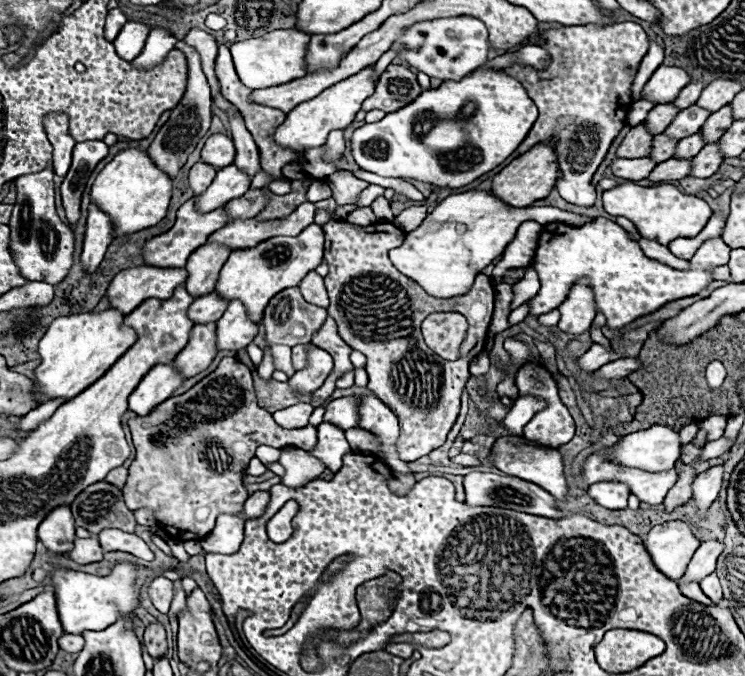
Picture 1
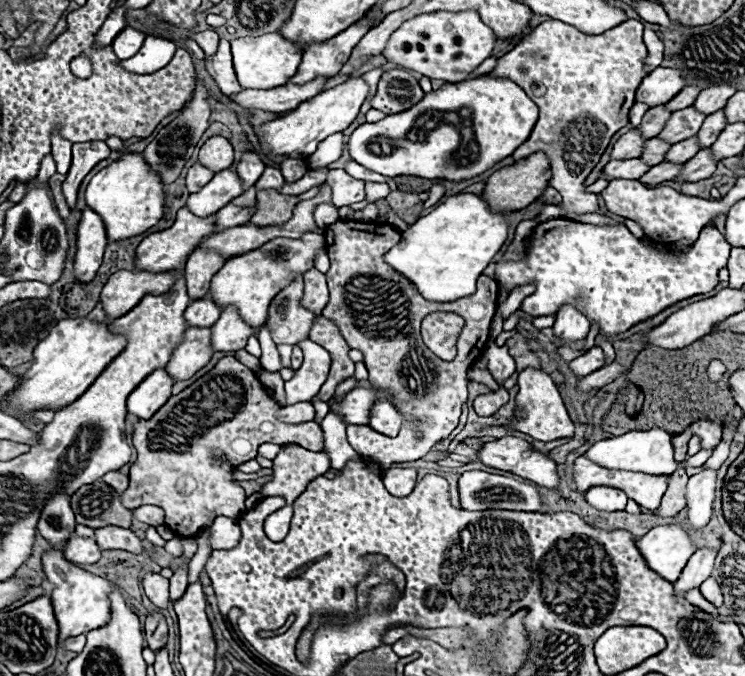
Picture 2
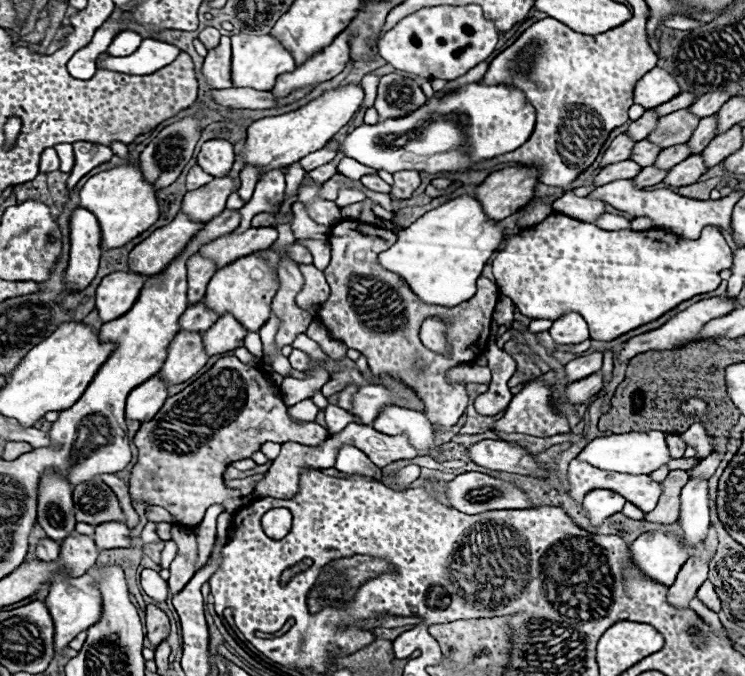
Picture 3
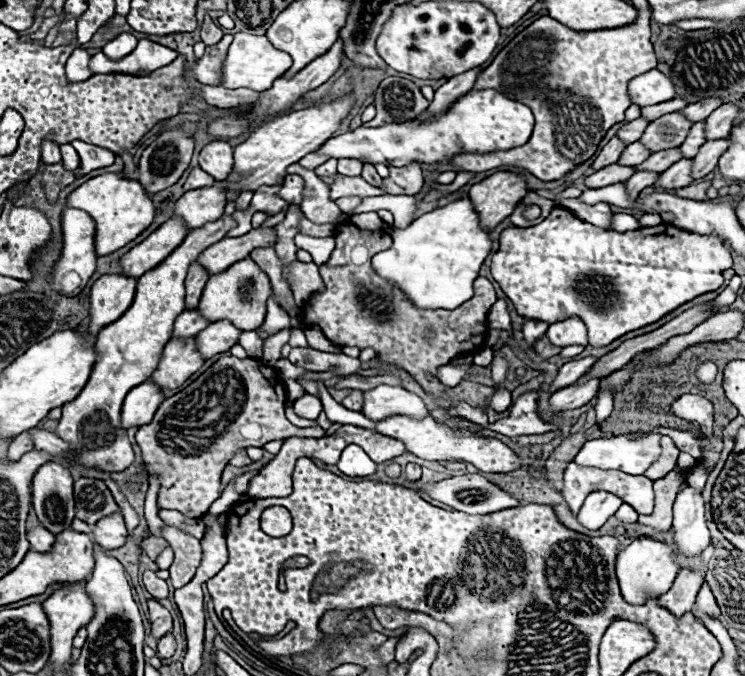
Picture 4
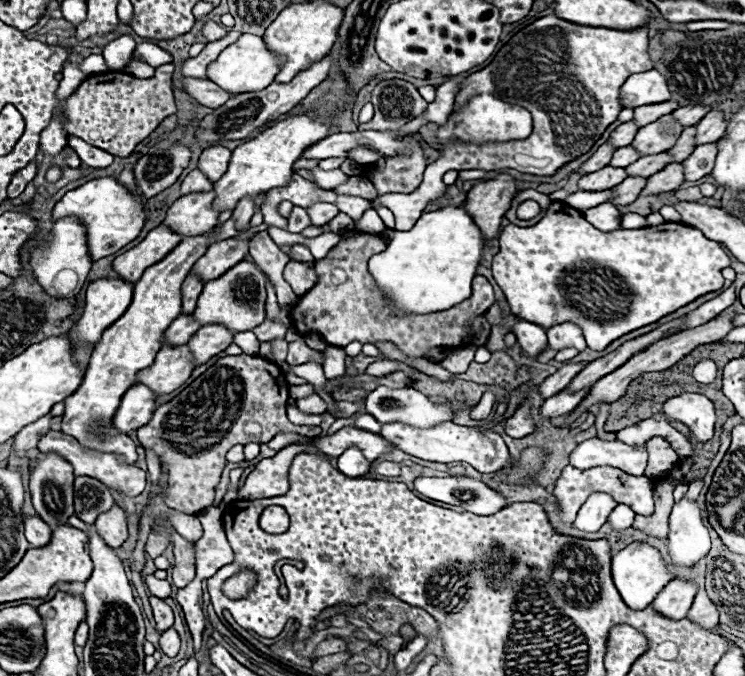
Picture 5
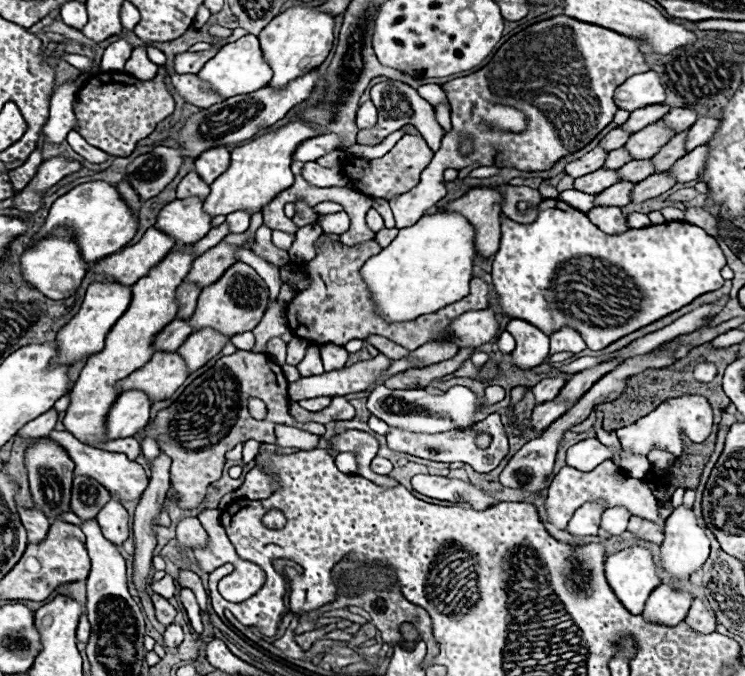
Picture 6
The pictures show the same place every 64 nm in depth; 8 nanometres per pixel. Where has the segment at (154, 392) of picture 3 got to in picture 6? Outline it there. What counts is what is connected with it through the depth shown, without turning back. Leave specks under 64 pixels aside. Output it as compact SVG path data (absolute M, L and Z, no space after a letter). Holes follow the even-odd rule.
M140 390L122 392L108 412L106 436L112 440L134 436L146 428L148 420L150 420L148 396Z

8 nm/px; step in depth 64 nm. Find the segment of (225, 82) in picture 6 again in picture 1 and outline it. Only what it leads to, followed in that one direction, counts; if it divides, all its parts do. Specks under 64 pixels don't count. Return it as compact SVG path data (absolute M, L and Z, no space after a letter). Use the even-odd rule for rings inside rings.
M294 28L274 30L274 32L268 32L260 38L234 42L230 46L230 52L232 52L234 66L236 66L236 72L240 76L240 82L244 86L248 86L250 90L254 90L254 88L280 86L280 84L286 84L286 82L292 82L296 78L306 76L304 54L306 54L308 42L310 42L310 36L302 34L300 30L294 30Z

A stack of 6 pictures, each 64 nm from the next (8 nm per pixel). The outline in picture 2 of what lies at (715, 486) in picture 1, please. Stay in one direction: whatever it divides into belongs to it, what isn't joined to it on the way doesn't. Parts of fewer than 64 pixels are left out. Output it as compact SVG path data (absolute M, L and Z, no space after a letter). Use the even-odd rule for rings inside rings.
M702 470L700 474L690 476L686 484L686 508L692 530L702 530L710 522L714 486L716 486L714 470Z

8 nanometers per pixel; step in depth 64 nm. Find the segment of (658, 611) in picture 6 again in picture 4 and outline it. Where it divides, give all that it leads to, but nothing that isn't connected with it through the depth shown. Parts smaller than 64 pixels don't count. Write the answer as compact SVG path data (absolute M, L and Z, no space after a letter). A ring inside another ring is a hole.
M682 568L678 572L672 588L658 598L660 606L666 608L666 610L672 610L674 616L682 616L682 614L690 612L692 606L694 606L696 594L698 594L698 590L702 586L702 582L704 582L702 574L690 572L688 568Z

